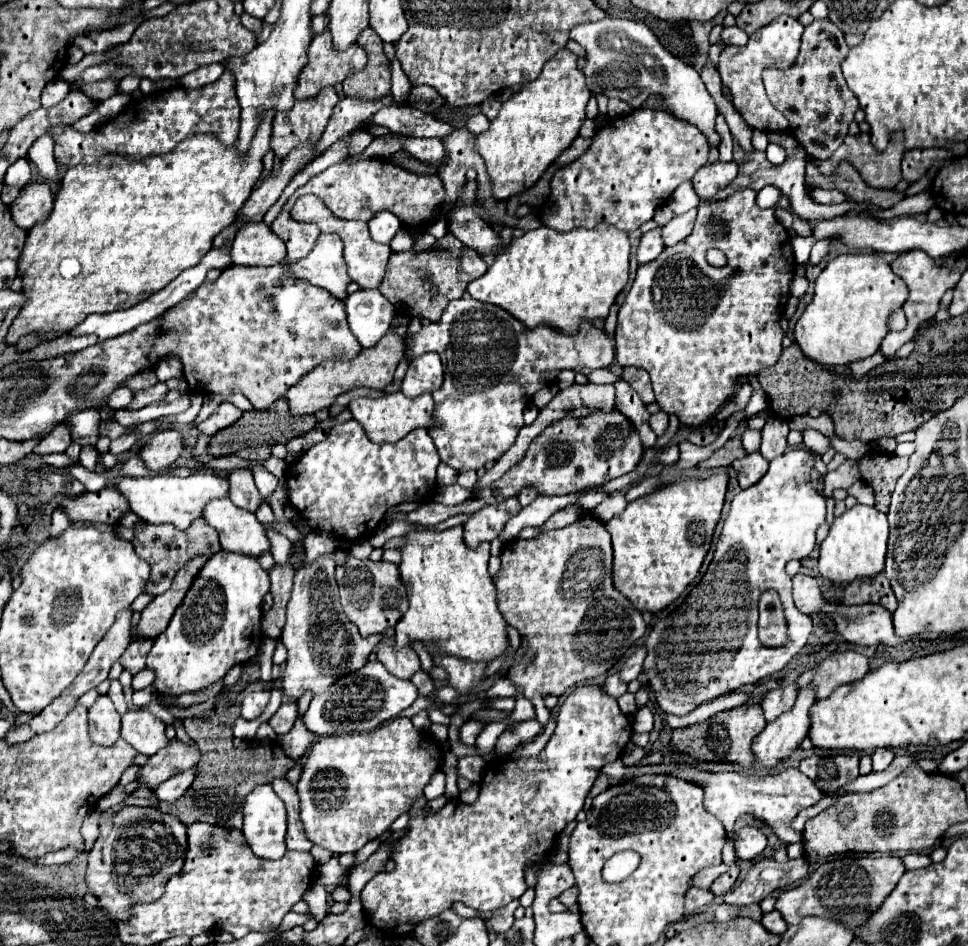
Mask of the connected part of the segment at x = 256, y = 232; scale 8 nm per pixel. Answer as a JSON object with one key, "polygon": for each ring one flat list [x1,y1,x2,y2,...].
{"polygon":[[246,224,232,242,232,264,274,266,286,256,284,242,264,224]]}

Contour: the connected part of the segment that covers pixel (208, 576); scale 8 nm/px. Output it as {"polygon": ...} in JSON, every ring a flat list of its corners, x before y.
{"polygon":[[224,550,216,552,196,576,168,628,154,640,146,668,156,676,156,692,166,696,202,692,222,680,232,666,252,660,260,650,262,598,268,590,270,578,258,560]]}

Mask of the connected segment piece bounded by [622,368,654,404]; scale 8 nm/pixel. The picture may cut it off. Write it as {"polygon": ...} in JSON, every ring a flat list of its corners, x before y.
{"polygon":[[624,368,622,380,626,380,638,392,638,396,640,396,640,400,644,404,652,404,654,402,654,392,652,392,652,386,650,386,648,372,638,370,638,368]]}

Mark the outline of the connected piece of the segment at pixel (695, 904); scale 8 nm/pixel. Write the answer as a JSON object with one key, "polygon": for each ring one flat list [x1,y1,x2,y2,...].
{"polygon":[[692,888,688,890,688,896,684,898,686,902,686,914,694,914,698,908,710,904,714,900,714,894,710,890,704,890,704,888]]}

